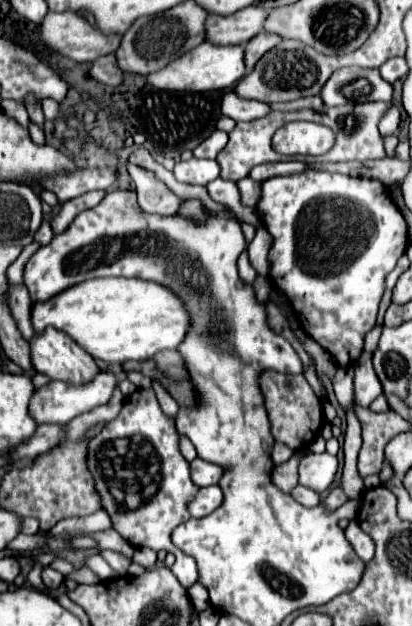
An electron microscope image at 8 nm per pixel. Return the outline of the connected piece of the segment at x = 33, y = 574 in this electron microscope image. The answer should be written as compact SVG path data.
M35 562L34 563L34 568L30 571L30 573L28 574L28 581L35 586L39 591L41 592L46 592L46 587L43 584L43 581L41 579L41 572L43 570L43 566L38 563Z

